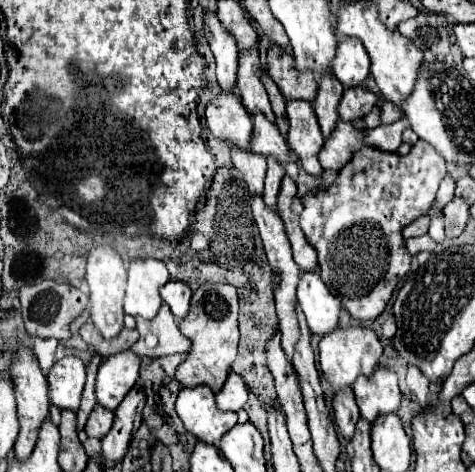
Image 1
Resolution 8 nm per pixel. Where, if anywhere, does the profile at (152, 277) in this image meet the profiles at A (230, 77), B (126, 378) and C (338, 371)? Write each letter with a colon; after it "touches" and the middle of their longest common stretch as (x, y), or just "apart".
A: apart
B: apart
C: apart

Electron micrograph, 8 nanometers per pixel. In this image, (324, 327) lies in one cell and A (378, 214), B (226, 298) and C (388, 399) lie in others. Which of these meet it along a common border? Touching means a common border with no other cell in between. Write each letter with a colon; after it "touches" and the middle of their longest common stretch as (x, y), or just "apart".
A: touches (328, 288)
B: apart
C: apart

